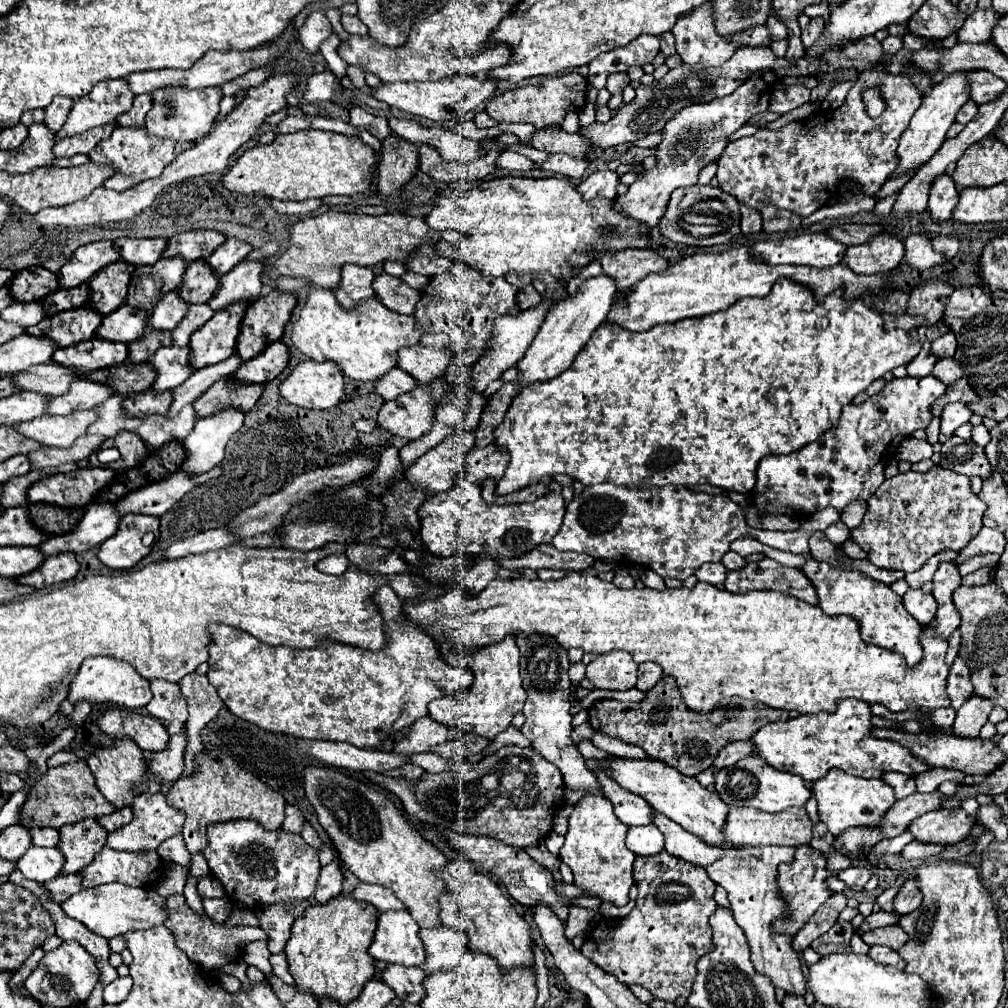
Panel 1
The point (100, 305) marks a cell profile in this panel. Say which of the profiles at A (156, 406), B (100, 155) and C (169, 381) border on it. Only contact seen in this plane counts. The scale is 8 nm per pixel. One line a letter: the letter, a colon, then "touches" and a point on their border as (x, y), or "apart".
A: apart
B: apart
C: apart

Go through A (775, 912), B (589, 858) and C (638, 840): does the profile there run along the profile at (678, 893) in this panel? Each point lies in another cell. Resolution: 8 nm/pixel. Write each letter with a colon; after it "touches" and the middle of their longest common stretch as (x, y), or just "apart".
A: touches (692, 863)
B: touches (632, 869)
C: touches (651, 855)

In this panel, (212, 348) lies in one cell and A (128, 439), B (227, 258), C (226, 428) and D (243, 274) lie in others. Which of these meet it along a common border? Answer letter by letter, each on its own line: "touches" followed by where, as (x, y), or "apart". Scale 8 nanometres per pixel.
A: apart
B: apart
C: apart
D: touches (230, 305)

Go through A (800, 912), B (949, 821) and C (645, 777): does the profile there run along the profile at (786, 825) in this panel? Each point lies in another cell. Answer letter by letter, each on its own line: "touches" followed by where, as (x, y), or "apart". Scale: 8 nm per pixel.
A: touches (802, 845)
B: apart
C: touches (723, 830)

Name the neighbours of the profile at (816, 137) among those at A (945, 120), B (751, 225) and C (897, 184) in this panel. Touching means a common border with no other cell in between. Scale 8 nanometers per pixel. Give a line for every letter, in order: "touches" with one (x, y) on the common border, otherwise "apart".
A: touches (902, 133)
B: touches (749, 206)
C: touches (881, 187)

